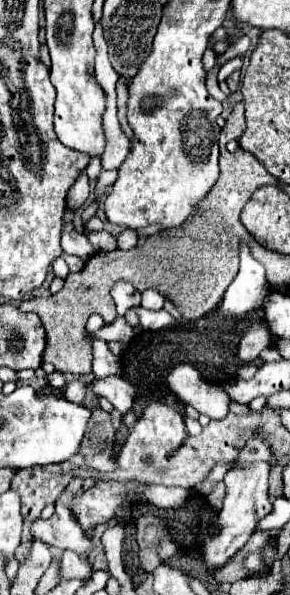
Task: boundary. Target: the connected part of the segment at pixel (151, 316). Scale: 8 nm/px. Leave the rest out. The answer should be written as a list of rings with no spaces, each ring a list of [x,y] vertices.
[[[142,306],[131,308],[138,315],[138,319],[140,319],[140,323],[142,323],[142,327],[144,329],[148,329],[148,331],[160,331],[160,329],[170,329],[170,327],[180,327],[182,323],[178,321],[178,319],[174,319],[168,311],[150,311],[144,309]]]

